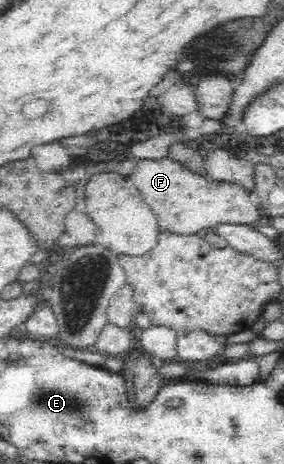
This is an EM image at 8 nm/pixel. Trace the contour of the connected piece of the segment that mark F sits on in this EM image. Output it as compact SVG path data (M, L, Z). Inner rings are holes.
M171 157L159 160L138 160L127 180L143 195L147 206L155 215L162 231L179 236L211 230L218 224L249 225L257 222L262 212L250 201L250 191L239 184L225 184L206 178L204 174L190 172L183 163Z

